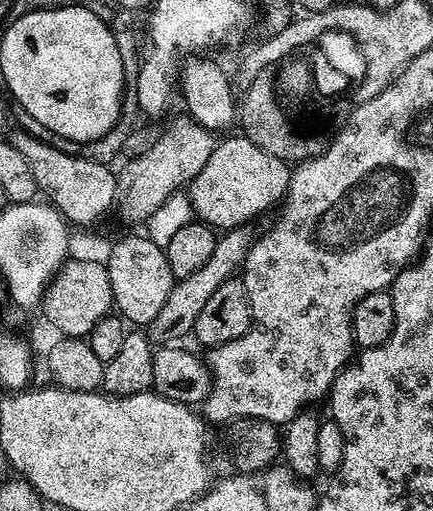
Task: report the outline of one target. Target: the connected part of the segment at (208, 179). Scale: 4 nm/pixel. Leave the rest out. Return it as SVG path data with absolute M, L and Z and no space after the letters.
M235 134L227 140L219 139L214 152L204 163L204 168L196 174L188 185L188 195L193 208L193 215L203 224L209 224L215 230L237 229L247 225L246 222L261 214L265 208L270 208L285 195L290 184L291 169L287 161L276 158L272 154L264 154L260 146L252 143L248 137Z

